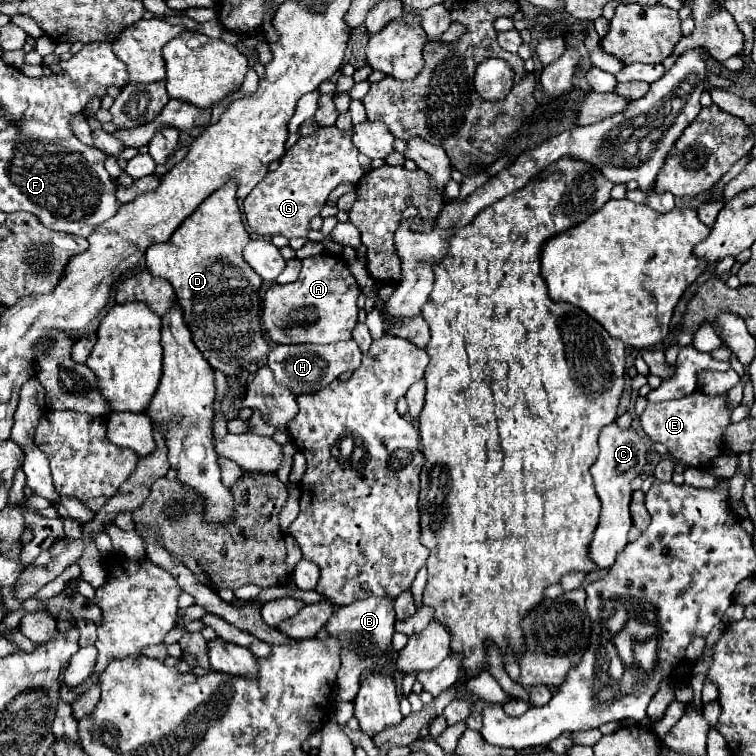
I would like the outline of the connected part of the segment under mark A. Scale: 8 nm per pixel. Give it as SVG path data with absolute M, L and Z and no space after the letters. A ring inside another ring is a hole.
M321 252L317 256L309 256L301 260L301 272L299 278L291 284L273 284L263 298L263 330L265 336L275 344L331 344L337 340L351 338L351 330L357 322L357 298L361 294L361 288L353 274L349 272L345 260L331 252Z

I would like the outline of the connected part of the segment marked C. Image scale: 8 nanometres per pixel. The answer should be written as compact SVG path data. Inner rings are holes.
M617 424L605 426L599 436L599 458L591 466L591 476L595 482L595 492L601 500L601 516L597 530L593 534L593 540L589 544L589 558L595 562L597 570L609 568L615 562L615 556L627 546L627 534L631 528L631 514L629 514L629 502L631 502L631 480L643 472L643 466L647 462L649 444L647 438L635 430L627 428L621 430Z

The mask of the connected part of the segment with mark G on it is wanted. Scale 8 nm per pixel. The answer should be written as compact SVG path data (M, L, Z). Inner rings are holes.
M335 126L319 128L315 134L299 138L275 172L267 172L255 190L243 200L243 212L247 214L249 228L259 236L281 234L285 238L307 238L309 220L319 214L335 186L349 182L357 184L365 170L357 162L357 148L351 142L351 130L339 132Z

